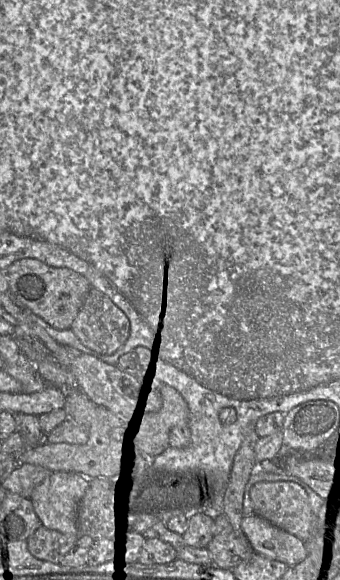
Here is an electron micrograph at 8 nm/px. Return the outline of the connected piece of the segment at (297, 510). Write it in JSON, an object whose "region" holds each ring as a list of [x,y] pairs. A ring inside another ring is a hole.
{"region":[[[294,481],[259,482],[249,491],[253,513],[272,525],[308,541],[312,530],[312,507],[305,495],[306,490]]]}

